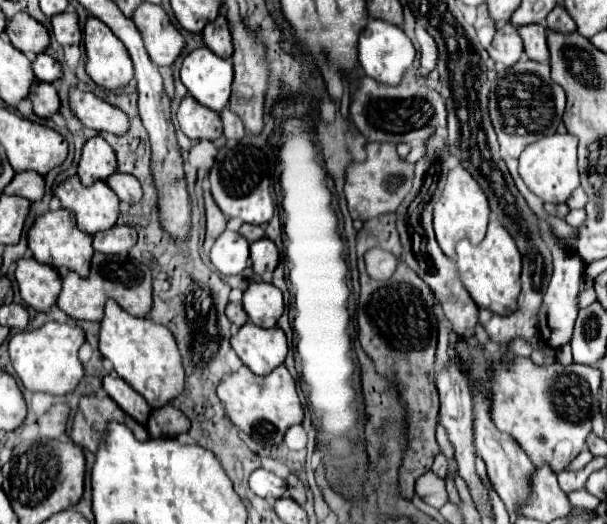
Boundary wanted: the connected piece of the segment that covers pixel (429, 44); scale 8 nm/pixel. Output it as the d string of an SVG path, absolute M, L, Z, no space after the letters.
M422 26L416 28L416 38L420 44L420 74L428 76L436 68L436 58L438 58L436 42Z

